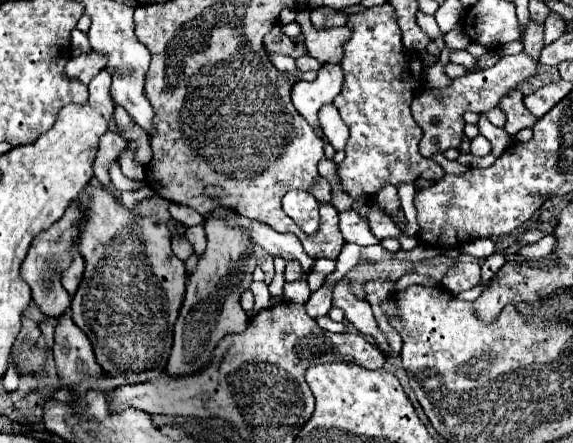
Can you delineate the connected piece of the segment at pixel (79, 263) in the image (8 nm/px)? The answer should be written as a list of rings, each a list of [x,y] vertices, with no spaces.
[[[74,252],[74,262],[72,262],[72,266],[68,268],[68,272],[64,274],[64,280],[62,280],[62,286],[66,288],[66,292],[70,296],[76,294],[78,284],[82,280],[82,274],[84,274],[84,258],[80,256],[80,252]]]

